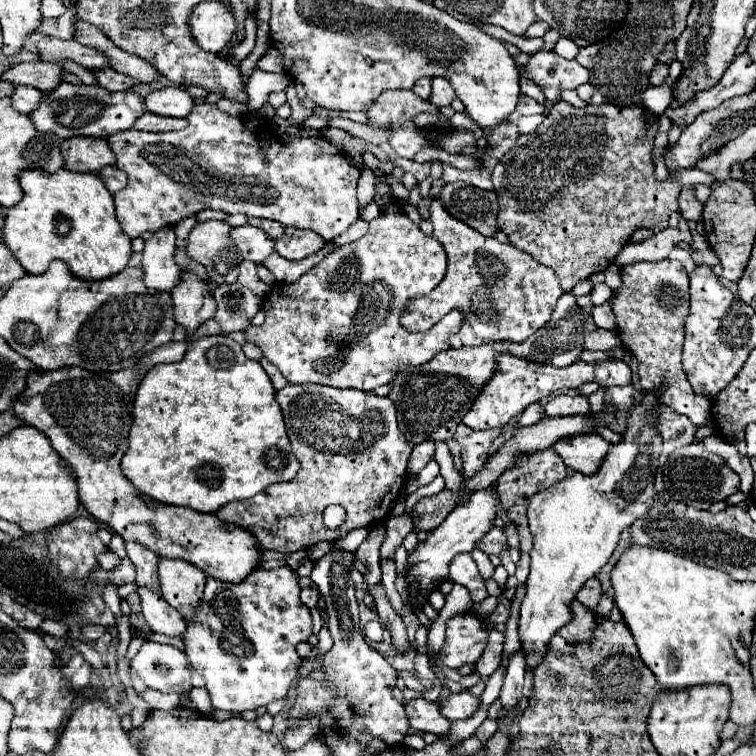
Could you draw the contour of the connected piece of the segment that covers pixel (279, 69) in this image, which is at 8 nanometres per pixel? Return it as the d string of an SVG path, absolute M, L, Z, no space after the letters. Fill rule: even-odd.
M267 49L265 55L257 61L257 67L261 71L271 71L271 73L283 73L283 59L279 57L277 49Z

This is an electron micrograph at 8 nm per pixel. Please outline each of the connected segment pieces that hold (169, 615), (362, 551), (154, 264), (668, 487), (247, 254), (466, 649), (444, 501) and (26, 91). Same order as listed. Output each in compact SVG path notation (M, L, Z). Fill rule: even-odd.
M137 587L137 595L141 599L143 615L155 633L171 637L181 637L185 633L183 617L161 597L161 593L155 593L149 587Z
M377 523L377 525L373 525L369 537L367 537L367 539L359 545L359 549L355 551L357 559L367 565L365 583L367 583L369 587L381 581L381 569L379 569L381 557L379 557L379 547L381 547L383 539L385 539L385 525Z
M171 227L159 229L151 239L145 241L143 249L143 281L145 287L153 291L169 293L179 281L179 267L173 259L175 255L175 233Z
M691 443L675 449L663 467L665 491L683 505L693 505L695 509L709 509L713 503L727 499L739 491L739 475L715 453L709 453L703 443Z
M251 225L233 227L229 231L229 239L235 243L243 259L249 259L255 263L263 263L275 251L273 239L269 239L261 229Z
M463 613L447 621L445 645L439 651L439 659L451 667L459 669L463 665L473 665L483 655L487 645L487 631L481 625L481 619L473 613Z
M443 489L441 493L433 497L423 497L413 509L413 527L423 531L433 531L441 521L455 509L457 505L457 493L451 493L449 489Z
M17 87L15 95L11 97L13 107L21 113L33 113L33 109L37 109L37 105L43 101L45 93L41 89L35 87Z

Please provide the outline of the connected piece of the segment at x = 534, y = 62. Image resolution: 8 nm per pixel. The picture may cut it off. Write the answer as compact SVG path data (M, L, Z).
M553 51L533 53L525 69L539 87L557 87L563 91L577 89L579 85L589 81L589 69L579 65L577 61L563 59Z

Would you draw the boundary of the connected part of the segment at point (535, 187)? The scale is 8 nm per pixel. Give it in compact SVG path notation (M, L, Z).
M557 101L539 125L539 131L521 135L493 169L493 185L499 197L499 231L509 237L513 247L531 255L541 265L551 267L563 291L571 291L577 281L605 271L637 229L659 233L667 227L669 215L677 211L679 191L687 183L713 183L713 177L697 167L677 169L677 173L669 173L665 181L657 181L651 161L657 127L657 115L643 105L619 107L603 103L595 107L589 103L577 109L565 101Z

